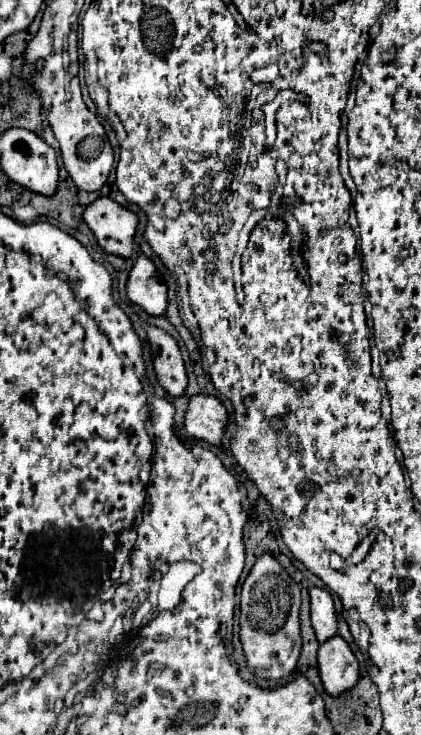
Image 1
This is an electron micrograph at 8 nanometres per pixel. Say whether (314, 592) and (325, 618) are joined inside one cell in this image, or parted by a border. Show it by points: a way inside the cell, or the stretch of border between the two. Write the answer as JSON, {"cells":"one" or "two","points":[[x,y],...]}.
{"cells":"one","points":[[318,607]]}

